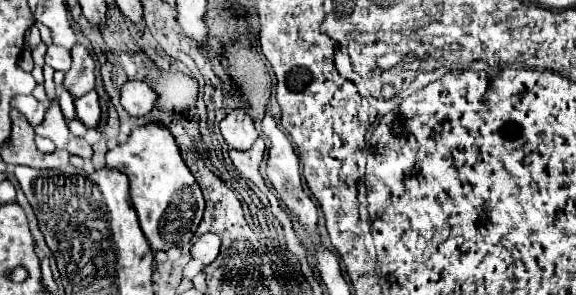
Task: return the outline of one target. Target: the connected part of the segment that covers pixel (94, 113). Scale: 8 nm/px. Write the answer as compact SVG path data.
M89 91L81 99L77 99L75 101L75 109L77 109L77 117L83 121L85 127L89 127L89 129L97 129L99 127L101 107L99 107L97 91Z

